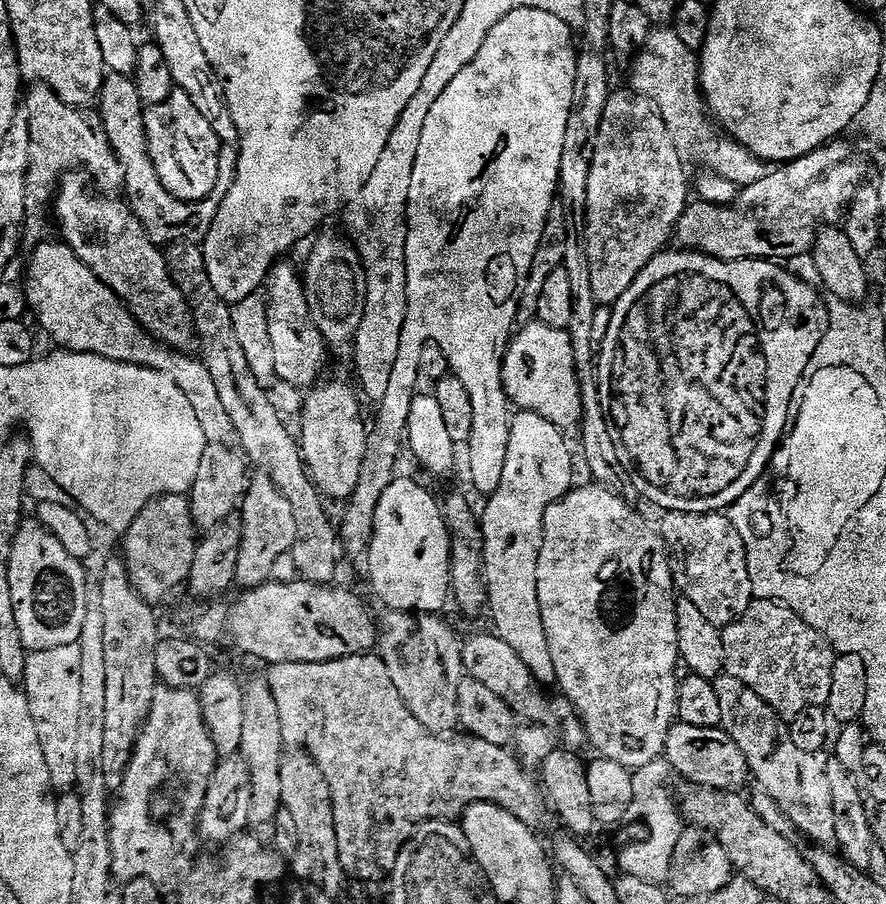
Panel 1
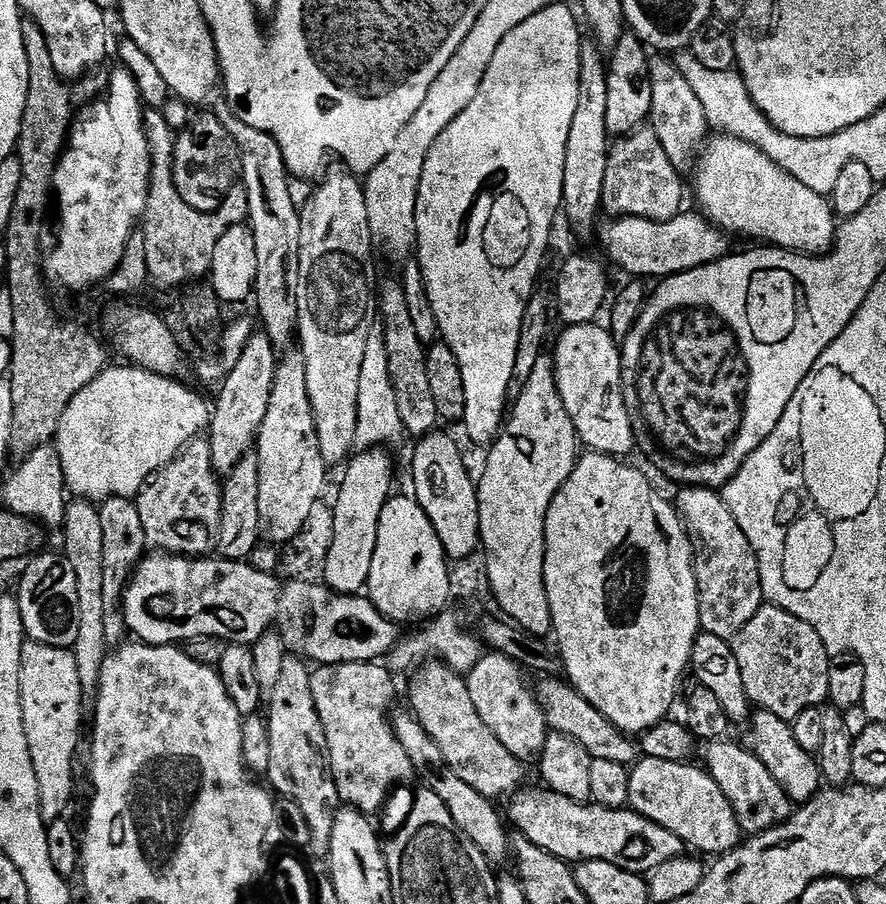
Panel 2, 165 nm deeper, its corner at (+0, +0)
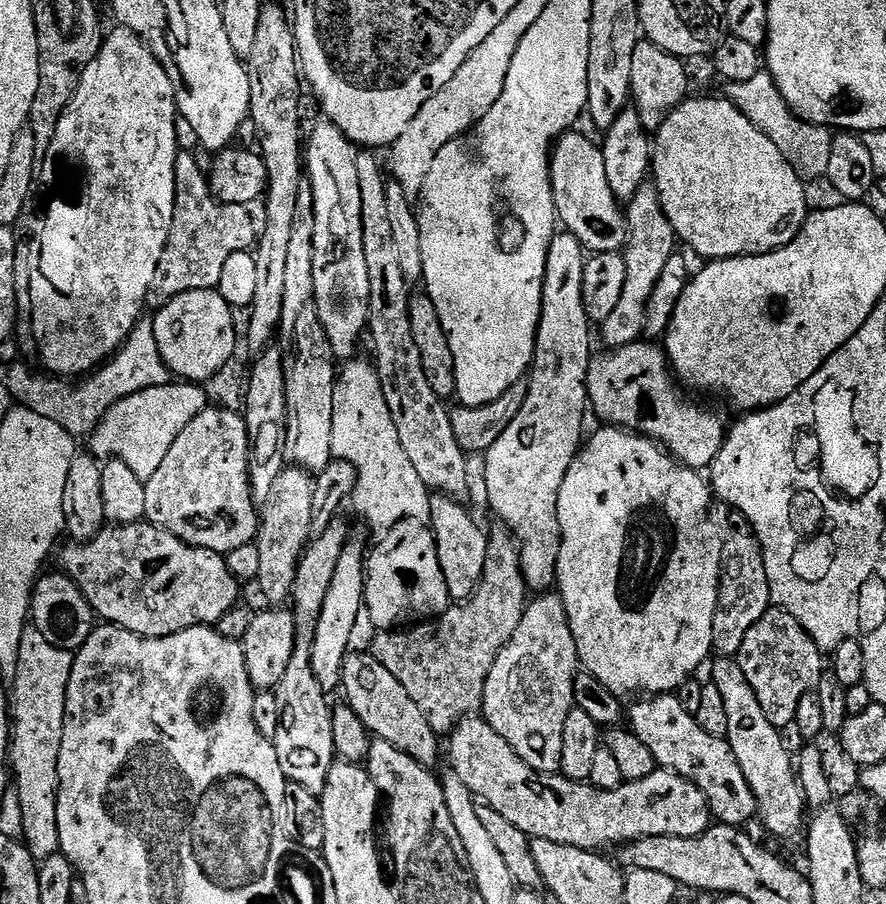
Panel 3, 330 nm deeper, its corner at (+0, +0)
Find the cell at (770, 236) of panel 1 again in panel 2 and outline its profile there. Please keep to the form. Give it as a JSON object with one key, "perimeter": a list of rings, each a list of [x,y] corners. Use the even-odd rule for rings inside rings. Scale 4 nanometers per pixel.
{"perimeter":[[[693,210],[681,211],[672,220],[647,220],[637,216],[622,216],[609,219],[609,224],[599,229],[598,240],[604,252],[632,278],[667,278],[712,264],[729,255],[729,237],[703,214]]]}

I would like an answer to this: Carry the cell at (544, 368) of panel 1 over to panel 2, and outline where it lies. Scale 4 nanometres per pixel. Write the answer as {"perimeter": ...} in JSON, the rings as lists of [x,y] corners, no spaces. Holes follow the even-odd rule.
{"perimeter":[[[599,323],[573,324],[565,327],[560,341],[554,351],[554,367],[556,370],[556,385],[558,394],[562,394],[562,402],[566,412],[576,427],[576,435],[585,449],[593,452],[603,452],[605,456],[628,458],[636,448],[636,432],[632,429],[632,416],[629,405],[624,402],[624,361],[622,348],[615,336],[607,327],[599,328]]]}

